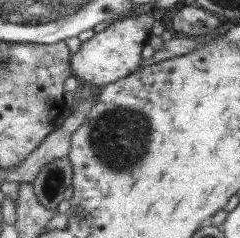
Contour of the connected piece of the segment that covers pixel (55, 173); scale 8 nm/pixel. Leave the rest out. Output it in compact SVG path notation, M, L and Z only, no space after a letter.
M67 156L45 162L30 182L38 202L45 209L55 209L64 200L64 188L72 184L72 175L73 168Z

